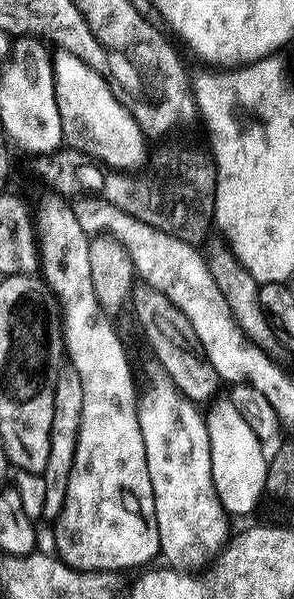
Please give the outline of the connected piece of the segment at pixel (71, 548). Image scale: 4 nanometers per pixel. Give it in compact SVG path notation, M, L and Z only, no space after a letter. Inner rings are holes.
M125 349L121 354L80 354L70 363L71 366L76 369L78 376L82 380L82 424L78 428L78 444L76 445L76 451L74 452L74 464L72 465L72 471L68 477L68 483L64 489L64 509L60 511L60 517L55 519L54 526L56 526L56 550L55 553L58 555L61 562L65 562L68 566L76 571L83 572L113 572L112 570L132 570L135 566L144 566L152 557L159 555L161 553L160 540L159 540L159 526L158 520L155 514L155 498L154 498L154 488L151 487L150 471L147 467L147 452L146 444L144 443L145 427L142 425L142 419L137 410L138 401L138 386L134 381L134 374L132 378L132 366L128 361L130 360L130 354L127 349Z

